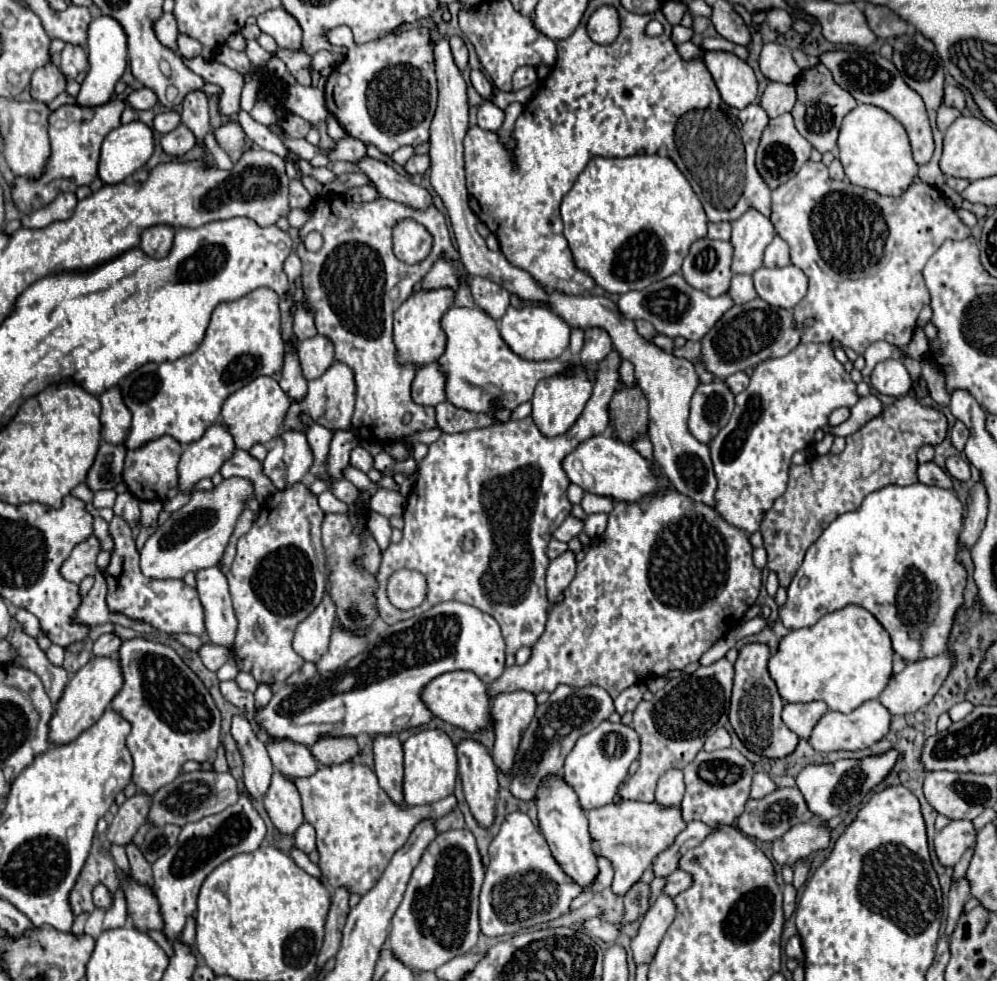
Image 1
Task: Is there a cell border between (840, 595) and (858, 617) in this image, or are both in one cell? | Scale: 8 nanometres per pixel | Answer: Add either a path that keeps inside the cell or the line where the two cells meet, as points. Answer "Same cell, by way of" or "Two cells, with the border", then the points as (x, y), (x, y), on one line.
Two cells, with the border (813, 625), (825, 614), (854, 604), (871, 612), (877, 619), (877, 622), (887, 631), (891, 640)

